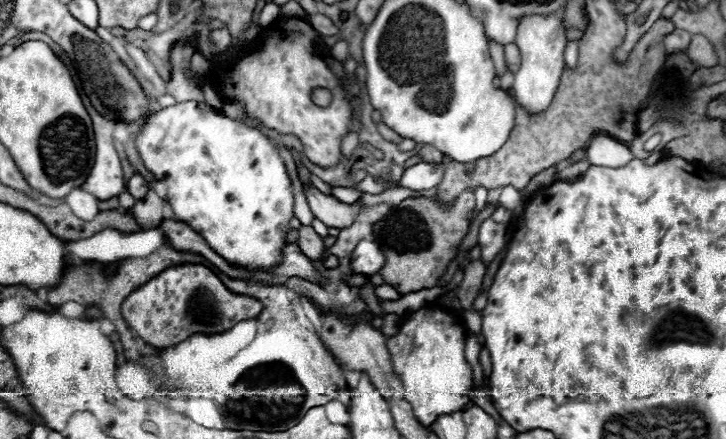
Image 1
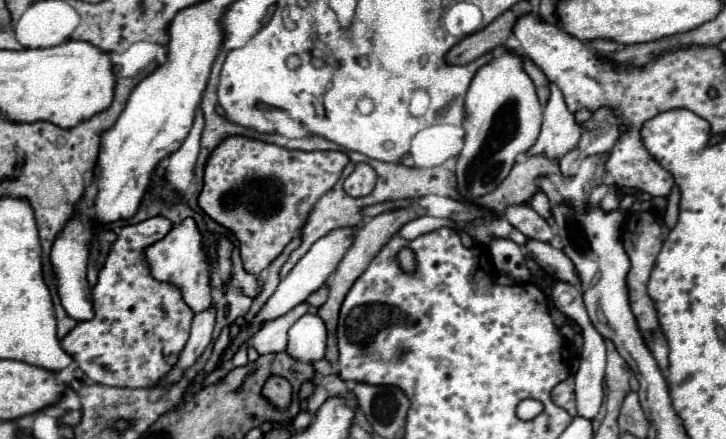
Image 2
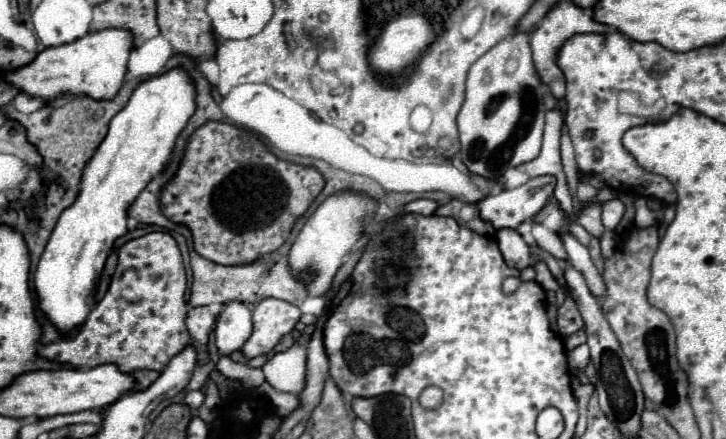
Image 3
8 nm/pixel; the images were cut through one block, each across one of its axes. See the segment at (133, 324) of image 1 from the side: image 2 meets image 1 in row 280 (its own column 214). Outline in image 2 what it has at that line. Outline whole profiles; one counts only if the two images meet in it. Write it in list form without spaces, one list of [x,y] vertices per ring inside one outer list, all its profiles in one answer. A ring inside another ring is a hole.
[[[228,136],[210,152],[198,206],[236,236],[244,270],[260,274],[300,234],[312,206],[338,182],[346,164],[344,152],[300,152],[254,138]]]

